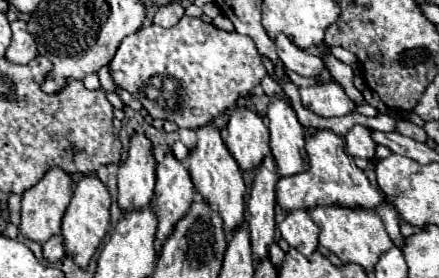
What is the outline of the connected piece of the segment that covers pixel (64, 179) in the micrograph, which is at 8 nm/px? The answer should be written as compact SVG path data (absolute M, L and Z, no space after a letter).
M52 167L44 179L40 183L36 183L32 189L28 189L24 195L22 195L22 221L20 221L20 233L30 239L30 241L36 241L36 243L46 243L50 237L58 235L60 233L60 223L62 223L62 217L64 217L64 211L66 207L70 205L70 199L72 199L72 191L70 191L70 185L72 185L72 177L68 173L62 173L62 169L58 167Z

